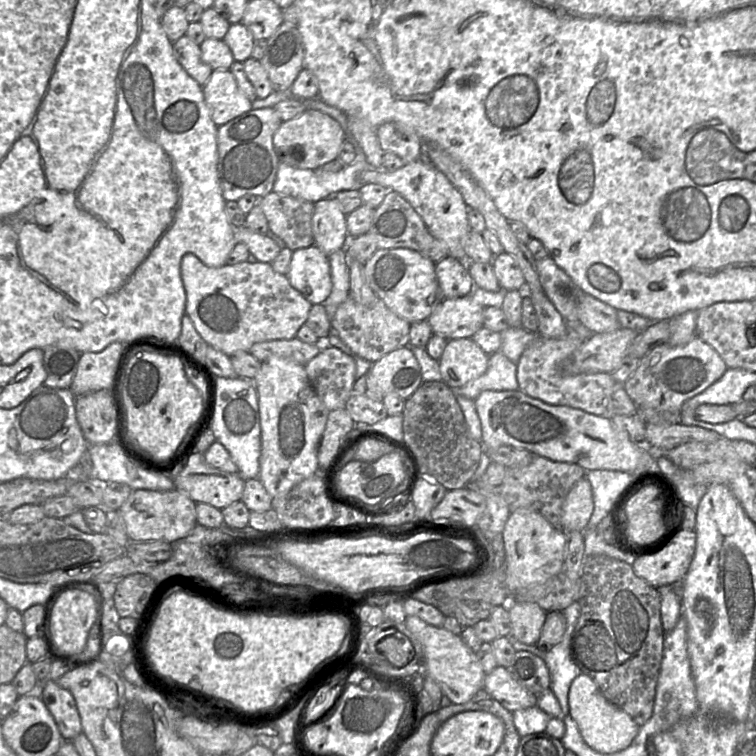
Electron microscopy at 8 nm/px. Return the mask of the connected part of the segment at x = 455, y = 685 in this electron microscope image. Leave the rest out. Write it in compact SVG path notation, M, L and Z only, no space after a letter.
M407 616L406 627L415 635L422 645L424 661L424 678L431 677L441 688L452 704L468 702L479 690L483 689L486 673L484 672L475 652L461 639L443 627L434 627L417 616Z

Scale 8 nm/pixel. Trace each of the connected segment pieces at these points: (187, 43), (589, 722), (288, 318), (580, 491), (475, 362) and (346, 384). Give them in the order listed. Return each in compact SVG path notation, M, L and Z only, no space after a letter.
M186 35L173 42L175 58L185 71L203 86L211 76L213 69L203 62L200 45L197 45Z
M582 673L571 683L569 714L576 721L583 740L595 751L612 754L626 749L639 732L640 726L625 711L609 702L593 679Z
M187 253L181 259L180 264L181 278L186 292L185 313L190 317L193 325L199 335L208 345L219 349L228 356L232 356L238 351L249 351L253 344L270 340L288 340L296 337L300 327L305 324L312 304L296 289L294 289L287 276L276 272L271 263L256 262L254 264L242 262L235 265L223 265L221 267L211 268L206 266L194 254Z
M584 476L569 491L562 506L562 529L584 531L593 513L591 484Z
M472 338L449 339L438 360L442 381L450 388L460 388L486 372L488 359Z
M325 347L305 365L305 370L313 389L329 411L345 408L356 381L354 355L336 347Z

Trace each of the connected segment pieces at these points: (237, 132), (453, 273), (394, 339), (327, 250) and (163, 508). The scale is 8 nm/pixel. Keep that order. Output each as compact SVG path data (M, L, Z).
M273 107L251 109L217 130L218 174L226 201L237 201L245 195L263 198L273 191L279 158L275 153L273 135L282 120Z
M447 256L435 264L435 273L444 299L469 295L475 288L466 261Z
M349 296L337 307L330 323L333 333L353 354L370 362L409 344L410 323L393 313L381 299L373 305L362 305Z
M334 197L321 199L314 204L314 245L328 256L339 249L345 249L349 241L346 216Z
M132 490L119 511L125 523L130 542L175 542L188 536L197 524L196 503L183 492Z

